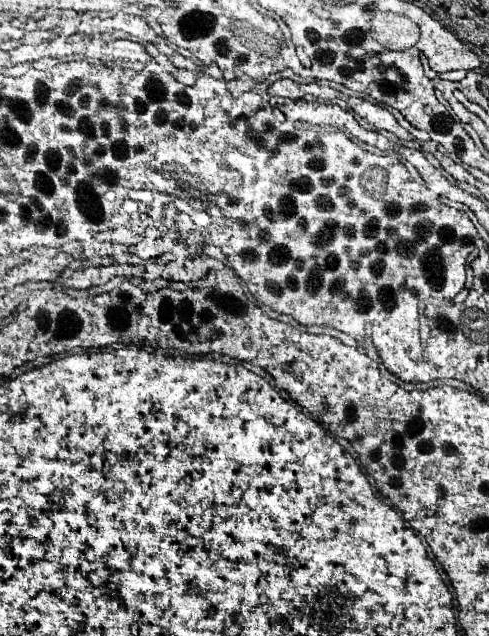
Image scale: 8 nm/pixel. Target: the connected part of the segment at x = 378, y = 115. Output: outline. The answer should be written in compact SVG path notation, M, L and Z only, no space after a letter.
M364 101L364 113L358 113L358 115L360 115L366 123L370 123L370 125L374 125L374 127L378 127L378 129L390 131L390 133L394 133L394 135L400 137L400 139L414 139L406 129L402 129L402 127L398 125L398 121L394 119L394 115L392 115L390 111L382 109L382 107L374 105L374 103L366 103L366 101Z

